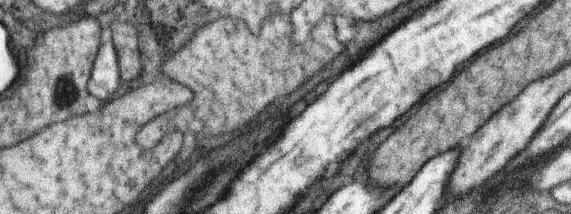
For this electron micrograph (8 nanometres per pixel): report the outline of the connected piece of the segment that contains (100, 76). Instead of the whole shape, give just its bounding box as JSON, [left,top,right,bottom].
[90,42,122,102]

